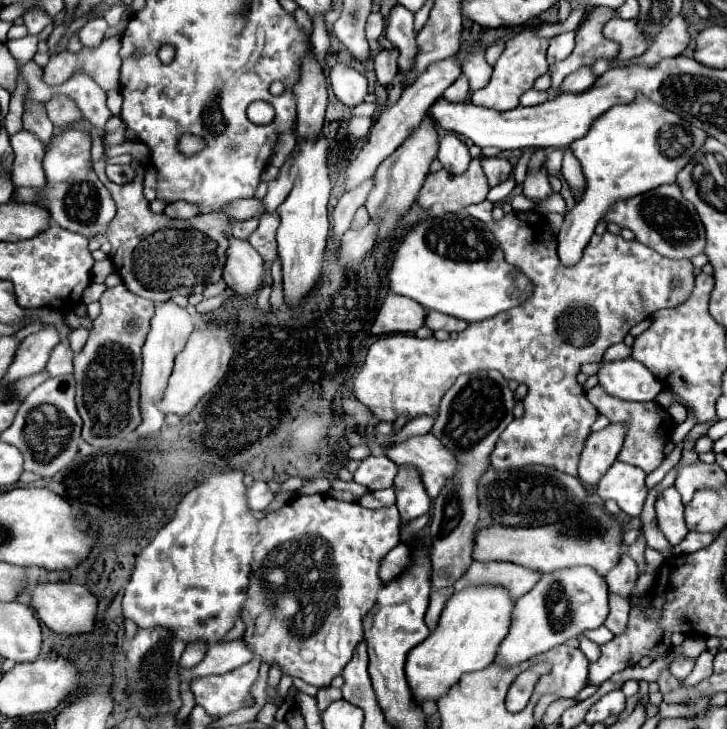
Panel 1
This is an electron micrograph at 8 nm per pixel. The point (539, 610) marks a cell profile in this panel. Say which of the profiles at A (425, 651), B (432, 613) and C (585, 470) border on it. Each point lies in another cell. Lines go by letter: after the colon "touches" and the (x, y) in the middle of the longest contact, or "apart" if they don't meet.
A: touches (508, 631)
B: apart
C: apart

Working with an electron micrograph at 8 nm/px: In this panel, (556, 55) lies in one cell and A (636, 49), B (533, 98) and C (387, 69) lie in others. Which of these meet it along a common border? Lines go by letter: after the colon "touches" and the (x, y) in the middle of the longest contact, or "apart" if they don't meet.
A: apart
B: apart
C: apart

